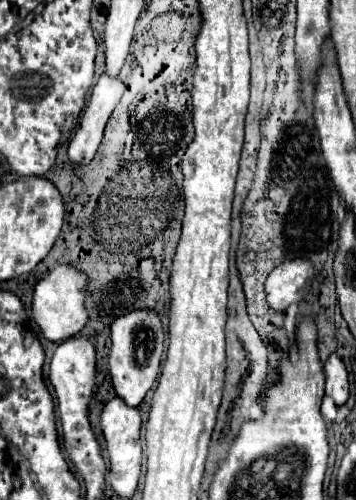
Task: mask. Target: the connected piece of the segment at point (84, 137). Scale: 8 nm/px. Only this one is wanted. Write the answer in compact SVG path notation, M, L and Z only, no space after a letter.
M100 74L98 82L94 84L94 88L90 92L88 106L80 120L80 128L68 148L68 158L72 162L88 164L94 158L94 154L100 146L102 134L104 134L106 122L108 122L110 114L114 112L114 108L118 106L124 90L126 88L124 88L124 82L120 76Z

